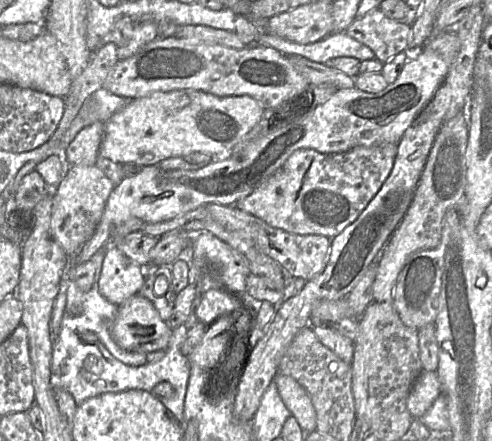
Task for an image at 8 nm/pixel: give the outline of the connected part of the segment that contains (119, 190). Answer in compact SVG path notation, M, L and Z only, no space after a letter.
M454 29L439 31L419 51L410 51L411 57L397 79L380 92L364 92L356 87L336 90L327 102L318 105L312 112L297 119L283 120L286 124L273 127L251 141L243 139L228 158L214 161L197 170L162 170L158 165L143 166L136 172L125 175L114 187L106 201L100 222L109 223L111 228L132 217L157 223L171 220L201 205L235 205L276 172L296 150L314 149L320 153L333 154L347 152L358 146L399 143L407 128L444 83L459 49L460 41Z

